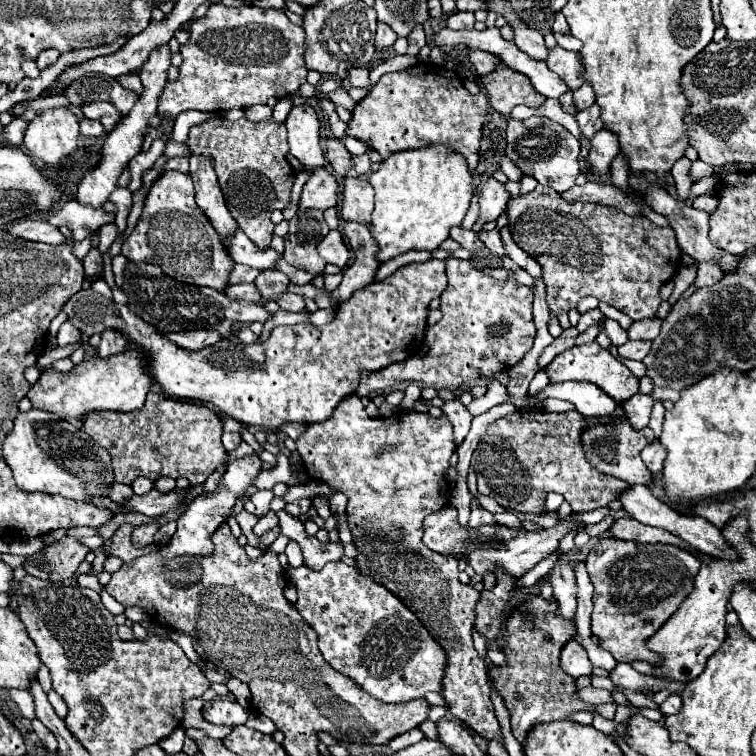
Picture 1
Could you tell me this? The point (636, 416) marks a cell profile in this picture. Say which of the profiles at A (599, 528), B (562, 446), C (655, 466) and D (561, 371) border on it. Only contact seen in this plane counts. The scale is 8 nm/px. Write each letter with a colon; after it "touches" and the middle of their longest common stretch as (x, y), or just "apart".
A: apart
B: apart
C: apart
D: touches (630, 397)

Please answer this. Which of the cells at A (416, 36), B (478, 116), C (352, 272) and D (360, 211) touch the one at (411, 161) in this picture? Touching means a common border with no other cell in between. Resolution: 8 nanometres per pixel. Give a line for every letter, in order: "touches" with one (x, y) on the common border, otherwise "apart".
A: apart
B: touches (428, 147)
C: touches (375, 243)
D: touches (373, 199)

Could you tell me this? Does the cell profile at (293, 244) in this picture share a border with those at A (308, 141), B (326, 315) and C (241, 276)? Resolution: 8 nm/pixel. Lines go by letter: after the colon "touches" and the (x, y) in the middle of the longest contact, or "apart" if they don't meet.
A: apart
B: apart
C: apart

